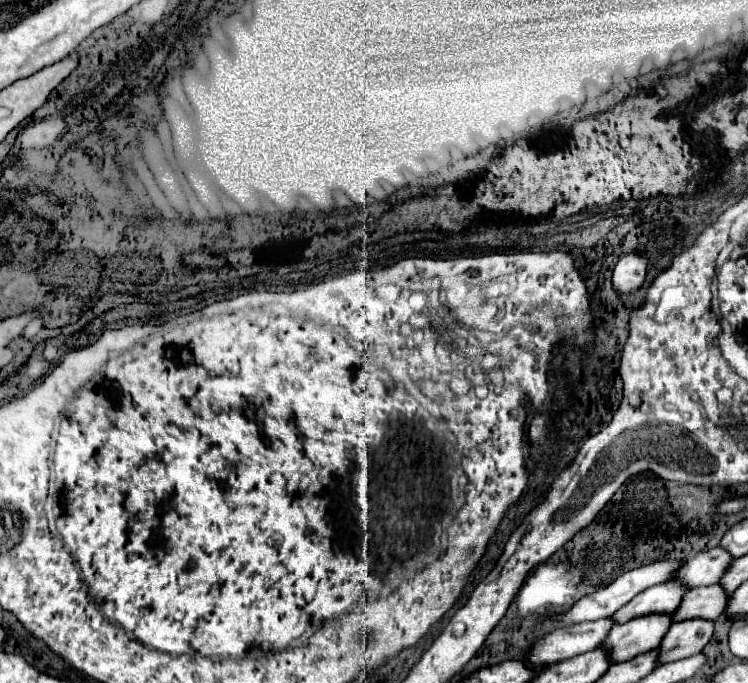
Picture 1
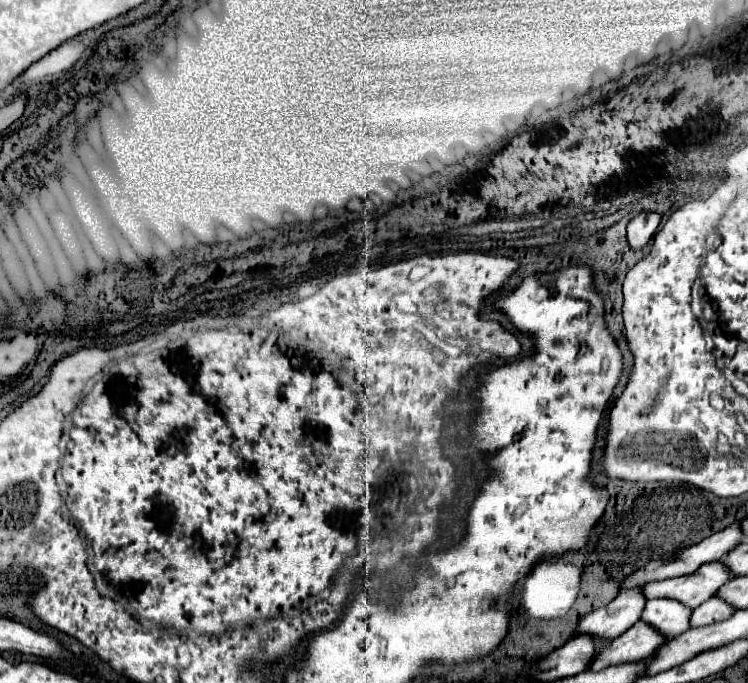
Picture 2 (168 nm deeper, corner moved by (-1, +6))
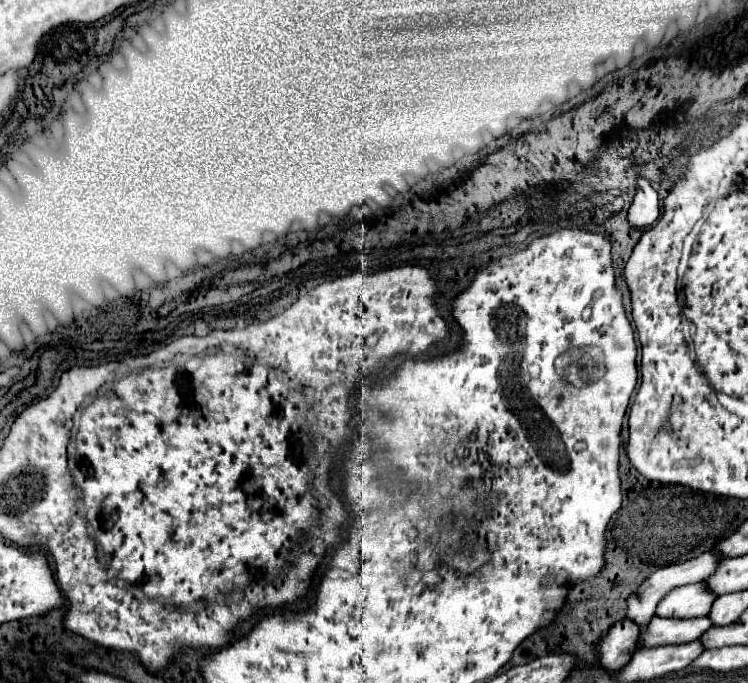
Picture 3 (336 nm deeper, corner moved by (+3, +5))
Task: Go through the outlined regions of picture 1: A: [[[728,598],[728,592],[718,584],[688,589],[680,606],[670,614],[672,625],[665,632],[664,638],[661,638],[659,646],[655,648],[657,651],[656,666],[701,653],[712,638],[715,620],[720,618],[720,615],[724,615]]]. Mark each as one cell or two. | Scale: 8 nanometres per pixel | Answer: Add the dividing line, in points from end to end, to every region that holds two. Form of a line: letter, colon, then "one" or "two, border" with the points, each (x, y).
A: two, border (714, 621), (698, 617), (681, 619), (672, 623)

